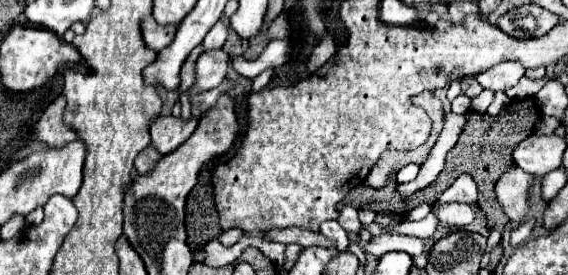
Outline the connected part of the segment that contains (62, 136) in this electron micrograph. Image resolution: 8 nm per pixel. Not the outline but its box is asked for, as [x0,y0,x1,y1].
[35,95,77,147]

